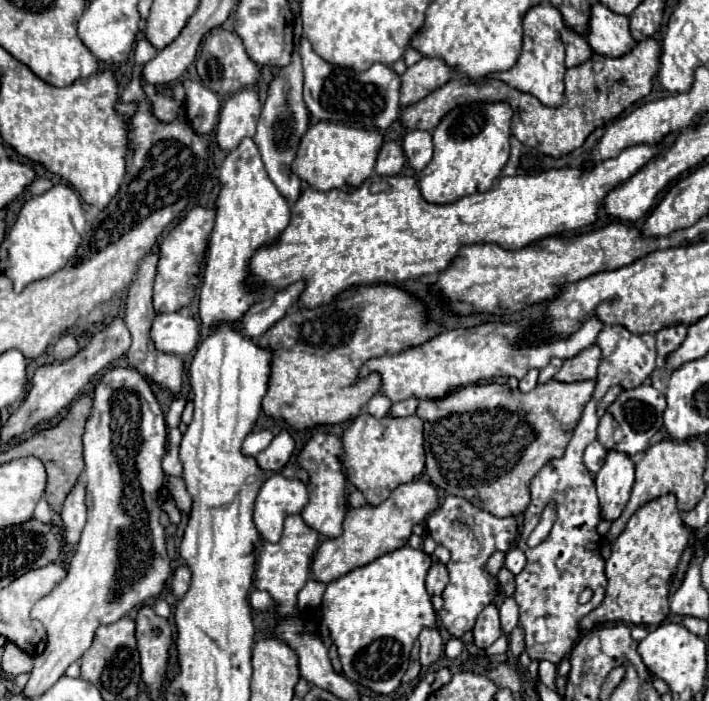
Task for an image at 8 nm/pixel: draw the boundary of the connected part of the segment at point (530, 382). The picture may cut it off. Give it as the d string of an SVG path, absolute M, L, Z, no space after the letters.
M531 369L531 371L519 381L519 391L523 391L523 393L531 391L531 389L537 385L537 375L539 375L539 371L537 371L537 369Z

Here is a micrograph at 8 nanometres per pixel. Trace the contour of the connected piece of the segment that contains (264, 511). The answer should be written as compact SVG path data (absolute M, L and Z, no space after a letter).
M273 473L259 489L253 503L253 523L265 541L277 543L287 515L295 515L307 503L305 483Z

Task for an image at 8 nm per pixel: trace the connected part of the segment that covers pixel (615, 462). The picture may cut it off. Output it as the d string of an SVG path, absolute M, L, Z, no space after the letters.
M609 451L601 471L595 475L597 497L601 503L603 519L617 519L621 509L629 501L631 487L635 481L635 463L621 451Z

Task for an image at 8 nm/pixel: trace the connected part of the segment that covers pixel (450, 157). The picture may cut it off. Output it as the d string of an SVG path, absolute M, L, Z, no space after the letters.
M471 103L455 107L433 129L433 159L419 173L419 191L429 203L453 203L465 195L493 187L509 159L511 107L507 103Z

